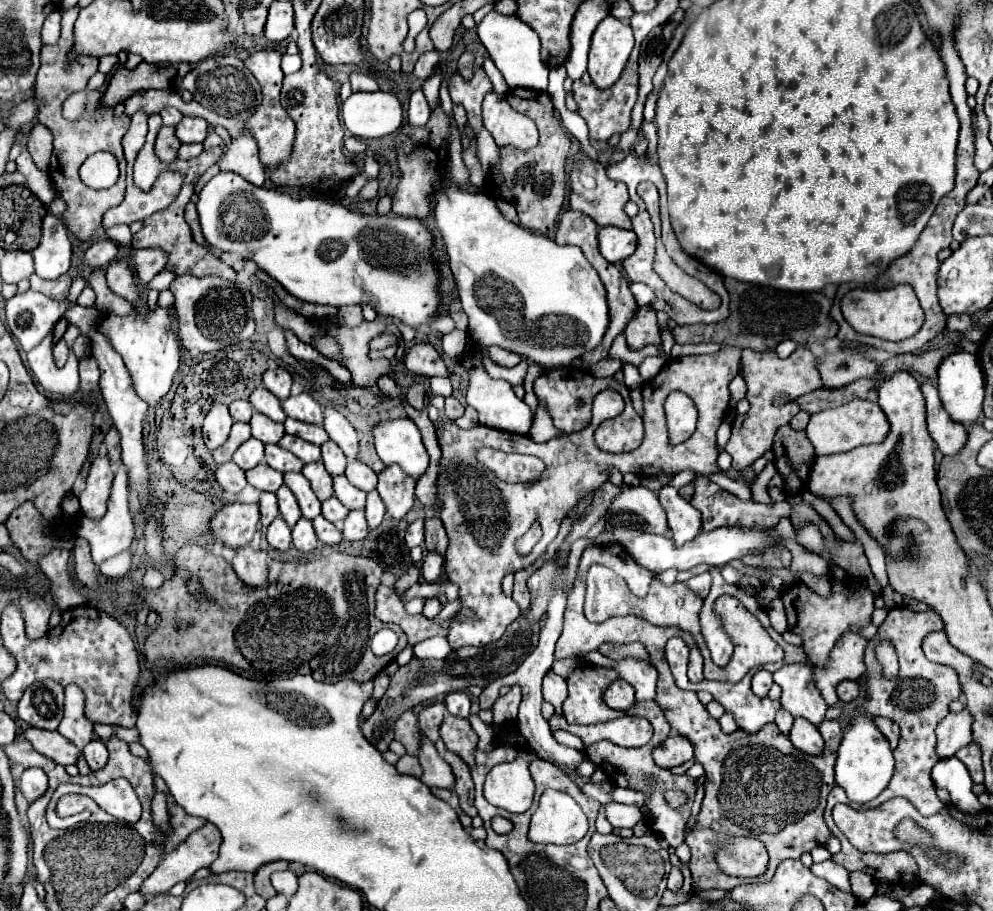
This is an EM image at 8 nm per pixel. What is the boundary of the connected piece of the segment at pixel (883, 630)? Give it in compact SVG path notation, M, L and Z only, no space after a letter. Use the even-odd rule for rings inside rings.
M894 607L888 611L886 621L878 627L876 637L868 641L866 653L864 653L866 685L868 685L868 697L864 701L864 709L866 713L888 717L900 725L900 741L898 741L898 747L894 749L894 759L896 759L894 777L878 799L880 803L884 803L892 797L904 797L922 815L936 815L944 807L930 779L930 771L938 763L934 729L948 715L950 701L956 701L960 697L958 673L952 667L930 663L922 653L922 639L930 631L940 631L940 629L944 629L944 623L940 615L936 615L934 611L914 613L906 607ZM882 639L890 639L894 643L898 659L900 659L900 673L892 681L882 675L880 663L872 661L872 647L876 647ZM904 707L922 707L922 709L910 711Z

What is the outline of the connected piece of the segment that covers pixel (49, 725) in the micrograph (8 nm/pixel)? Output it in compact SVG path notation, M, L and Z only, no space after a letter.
M40 679L18 701L18 717L30 727L56 731L64 711L64 687L54 679Z

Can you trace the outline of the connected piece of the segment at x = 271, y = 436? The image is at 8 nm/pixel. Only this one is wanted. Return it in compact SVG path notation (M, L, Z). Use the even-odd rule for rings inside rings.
M254 413L250 425L252 425L252 437L256 437L262 443L278 443L284 437L284 425L264 417L262 413Z

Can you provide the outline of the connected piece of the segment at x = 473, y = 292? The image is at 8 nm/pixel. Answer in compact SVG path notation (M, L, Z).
M448 167L444 171L444 181L444 187L436 193L436 227L446 243L450 269L456 279L462 309L470 319L468 331L474 343L484 347L498 345L538 363L544 369L566 367L576 357L596 349L608 329L610 311L604 283L582 251L576 245L558 245L550 237L506 221L494 199L484 193L470 193L450 183Z

